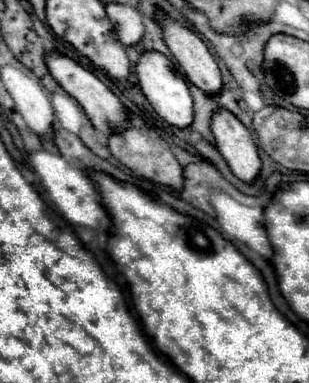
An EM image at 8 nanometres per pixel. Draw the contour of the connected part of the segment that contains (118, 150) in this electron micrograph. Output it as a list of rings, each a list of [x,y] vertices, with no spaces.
[[[130,113],[130,119],[132,119],[132,127],[124,133],[116,133],[116,135],[110,135],[108,137],[108,149],[110,153],[120,161],[124,163],[128,169],[134,171],[134,175],[138,177],[144,177],[144,179],[150,179],[154,183],[160,183],[164,187],[170,187],[174,191],[182,191],[184,189],[184,169],[182,165],[176,161],[172,149],[166,145],[166,141],[154,131],[150,129],[140,117],[132,115]]]

